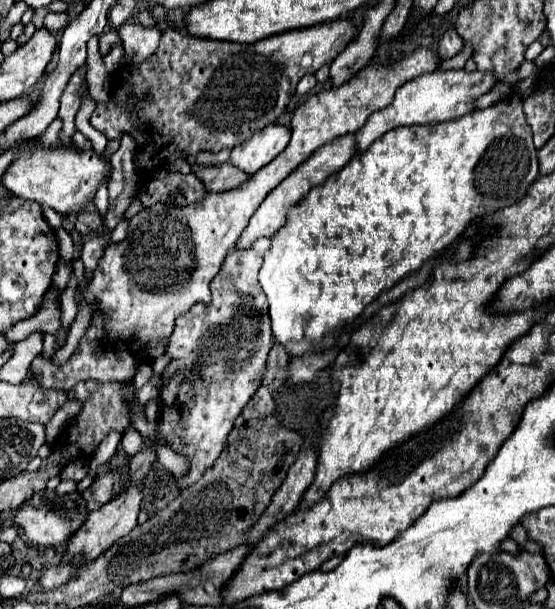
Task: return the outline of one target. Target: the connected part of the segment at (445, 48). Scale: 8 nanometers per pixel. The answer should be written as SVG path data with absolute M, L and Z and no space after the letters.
M447 29L447 31L439 37L439 43L437 43L437 53L439 53L443 59L455 57L461 49L463 49L463 39L457 35L457 31Z

